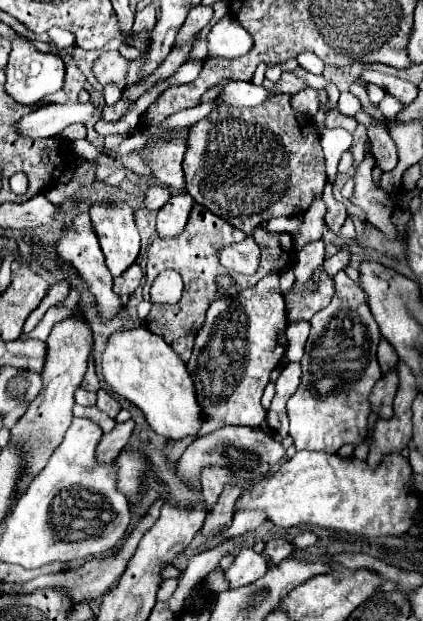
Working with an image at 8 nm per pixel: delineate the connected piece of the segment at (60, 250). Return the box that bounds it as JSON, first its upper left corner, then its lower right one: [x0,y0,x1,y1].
[53,213,123,321]

